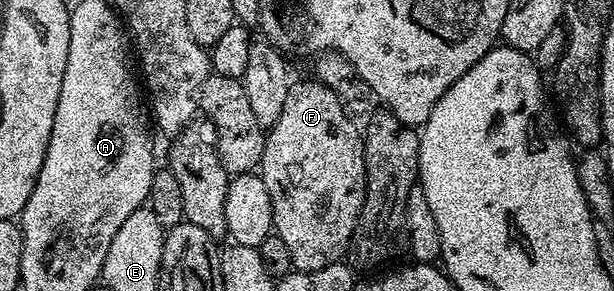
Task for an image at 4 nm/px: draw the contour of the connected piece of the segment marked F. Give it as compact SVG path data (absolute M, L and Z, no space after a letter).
M293 82L286 94L282 113L272 127L267 128L264 152L260 158L258 174L270 193L272 206L272 229L282 237L290 252L290 261L298 271L317 271L326 265L339 263L349 254L352 234L364 204L366 169L364 168L364 141L361 128L355 127L338 97L325 83Z

